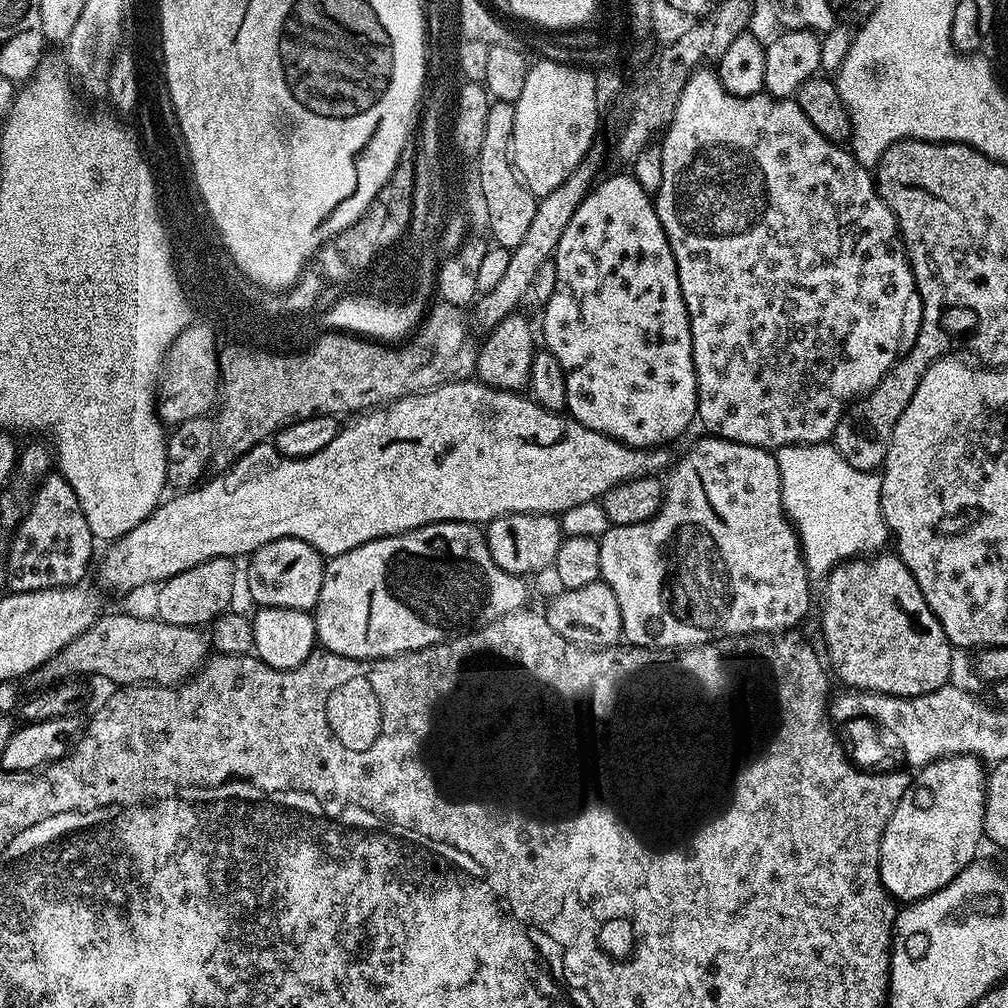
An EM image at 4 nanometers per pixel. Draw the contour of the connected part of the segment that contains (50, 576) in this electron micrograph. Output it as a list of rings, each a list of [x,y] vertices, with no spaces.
[[[59,471],[48,472],[35,485],[30,496],[24,516],[11,533],[7,541],[7,587],[13,592],[33,592],[34,590],[50,590],[51,588],[71,588],[85,579],[88,563],[92,560],[92,544],[94,537],[90,526],[86,526],[86,514],[78,502],[78,494],[61,476]]]

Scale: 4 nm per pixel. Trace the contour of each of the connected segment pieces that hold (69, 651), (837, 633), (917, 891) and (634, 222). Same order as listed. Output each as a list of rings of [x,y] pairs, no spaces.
[[[112,612],[102,614],[94,621],[86,631],[78,634],[76,638],[54,658],[50,658],[40,668],[35,668],[26,678],[26,684],[32,690],[44,690],[65,678],[80,678],[83,672],[93,672],[96,676],[101,676],[104,680],[109,680],[112,686],[127,686],[130,684],[150,684],[157,683],[165,686],[175,686],[183,684],[189,676],[196,675],[201,664],[210,656],[210,640],[207,635],[203,636],[200,628],[190,626],[174,626],[159,618],[147,620],[144,616],[127,616],[124,612]]]
[[[872,554],[867,558],[845,560],[828,573],[823,581],[824,605],[820,608],[820,628],[824,631],[823,651],[831,671],[834,676],[836,671],[845,689],[880,692],[884,696],[921,696],[949,683],[954,646],[946,638],[930,606],[926,606],[926,598],[922,598],[922,590],[918,590],[914,574],[910,574],[899,555],[884,555]]]
[[[948,756],[945,760],[936,760],[933,764],[925,764],[923,768],[915,773],[912,784],[902,794],[902,798],[897,802],[896,808],[890,814],[890,818],[884,827],[882,842],[880,843],[880,877],[884,883],[884,889],[896,902],[911,902],[921,900],[946,886],[959,874],[967,864],[973,863],[977,859],[976,851],[980,848],[980,840],[985,839],[984,834],[984,789],[986,787],[986,768],[975,756]]]
[[[632,174],[626,176],[605,175],[589,192],[588,196],[574,210],[574,218],[570,218],[570,226],[562,234],[562,242],[558,242],[554,263],[558,278],[554,282],[554,294],[542,305],[544,317],[538,324],[538,332],[544,335],[543,347],[558,362],[562,362],[562,370],[566,374],[566,398],[568,399],[567,411],[571,419],[578,421],[595,432],[606,434],[610,438],[620,440],[630,448],[659,448],[667,445],[667,440],[676,440],[688,427],[696,415],[696,371],[694,370],[694,358],[692,357],[692,335],[690,334],[690,322],[688,311],[682,298],[682,290],[678,282],[678,270],[676,259],[672,253],[672,247],[668,241],[668,235],[664,232],[662,222],[656,213],[653,197],[643,189],[642,185]]]

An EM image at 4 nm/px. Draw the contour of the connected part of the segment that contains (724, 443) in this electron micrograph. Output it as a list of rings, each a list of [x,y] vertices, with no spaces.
[[[701,435],[701,440],[667,469],[664,485],[664,501],[660,509],[646,522],[618,524],[609,527],[600,541],[600,579],[614,590],[618,598],[618,610],[622,614],[622,636],[629,645],[638,648],[659,648],[679,650],[692,648],[696,644],[710,644],[723,636],[754,636],[787,632],[797,627],[796,623],[808,612],[808,602],[812,594],[808,589],[810,577],[804,564],[804,551],[800,549],[800,538],[795,528],[784,515],[782,506],[782,478],[778,474],[778,462],[769,449],[746,446],[742,442],[723,440],[721,436]]]

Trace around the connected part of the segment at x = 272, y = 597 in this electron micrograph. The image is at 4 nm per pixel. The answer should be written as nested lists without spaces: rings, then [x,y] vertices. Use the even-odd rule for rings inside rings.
[[[278,538],[253,550],[247,557],[246,563],[248,563],[248,592],[252,595],[254,605],[261,608],[282,607],[304,612],[315,609],[318,593],[322,590],[326,560],[318,550],[314,550],[314,546],[298,538]]]

